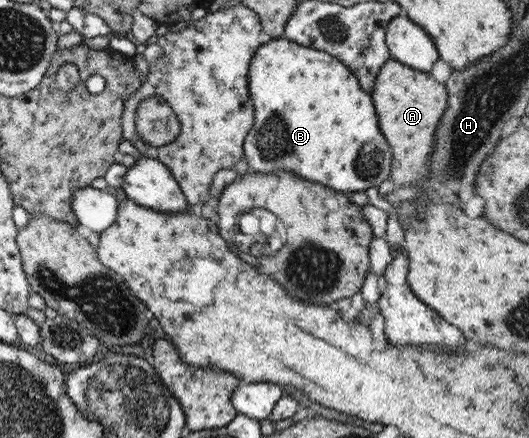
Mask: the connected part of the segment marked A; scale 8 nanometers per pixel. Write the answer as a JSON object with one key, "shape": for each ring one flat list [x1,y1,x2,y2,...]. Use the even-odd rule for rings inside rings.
{"shape":[[390,57,379,67,370,97,379,131,391,151,388,178,396,184,408,185,417,179,427,177,429,173,427,163,429,163,431,147,435,143,435,127,447,105,444,84,438,83,429,72,405,67]]}

